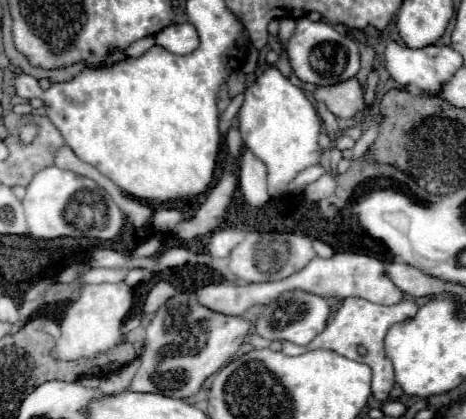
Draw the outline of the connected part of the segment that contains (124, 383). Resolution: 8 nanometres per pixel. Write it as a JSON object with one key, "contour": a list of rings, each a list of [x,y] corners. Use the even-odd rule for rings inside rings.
{"contour":[[[135,358],[133,362],[129,362],[127,366],[123,366],[121,370],[109,374],[107,378],[103,378],[99,382],[99,390],[103,392],[103,396],[115,396],[115,394],[121,394],[129,388],[135,372],[139,368],[139,358]]]}

